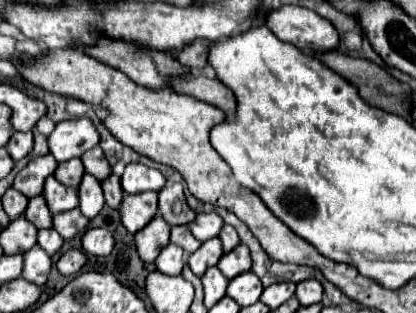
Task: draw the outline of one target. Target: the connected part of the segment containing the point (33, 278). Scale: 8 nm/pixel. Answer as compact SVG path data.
M34 246L32 250L24 252L24 272L22 272L22 278L26 278L32 284L44 286L46 280L48 280L50 270L52 270L52 260L40 246Z

